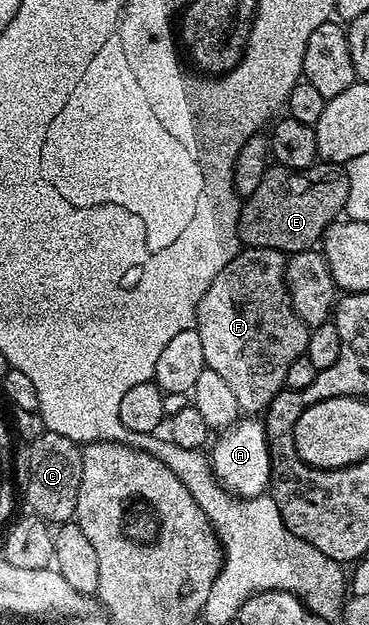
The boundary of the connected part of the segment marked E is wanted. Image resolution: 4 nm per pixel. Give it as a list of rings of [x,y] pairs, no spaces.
[[[277,164],[266,167],[256,192],[242,202],[238,240],[243,247],[272,248],[289,256],[313,250],[322,235],[345,211],[349,178],[334,164],[315,164],[306,170],[289,170]]]

